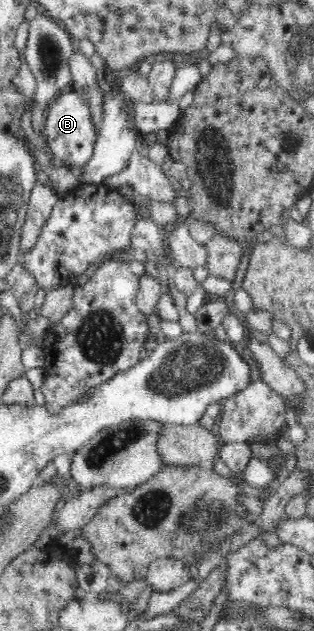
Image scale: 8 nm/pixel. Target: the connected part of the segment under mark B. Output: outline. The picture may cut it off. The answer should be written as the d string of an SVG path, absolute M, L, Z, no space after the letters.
M73 87L62 91L48 111L44 122L44 135L49 152L70 170L81 170L91 160L95 150L97 131L91 120L91 109L82 93Z

